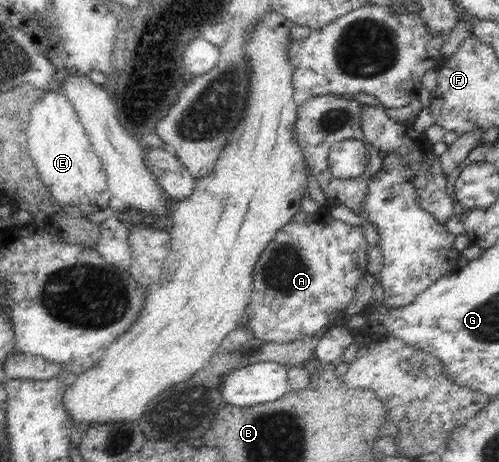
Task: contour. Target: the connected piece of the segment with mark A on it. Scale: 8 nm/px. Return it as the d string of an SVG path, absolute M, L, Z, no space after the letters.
M301 210L290 222L288 222L288 224L286 224L286 226L284 226L284 228L282 228L282 230L280 230L280 232L276 232L276 236L268 242L266 248L264 248L264 252L262 252L260 258L256 260L254 272L252 272L252 294L250 294L243 319L247 328L249 328L249 332L252 332L252 334L250 334L252 339L258 338L263 342L288 344L296 340L305 339L306 337L313 337L319 330L322 330L322 328L326 329L334 326L335 318L339 314L342 314L343 310L352 302L355 292L354 288L356 288L356 285L366 273L368 244L362 224L346 223L336 220L334 217L332 217L331 222L322 221L321 218L319 218L318 221L312 222L307 220L304 215L305 214Z

